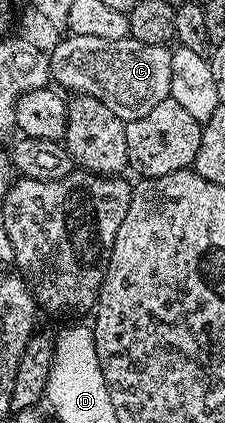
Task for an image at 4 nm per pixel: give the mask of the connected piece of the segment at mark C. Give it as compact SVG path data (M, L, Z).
M73 34L67 37L49 53L50 75L59 89L104 102L123 122L144 118L148 110L170 99L174 54L166 44L148 45L133 38L109 40Z

